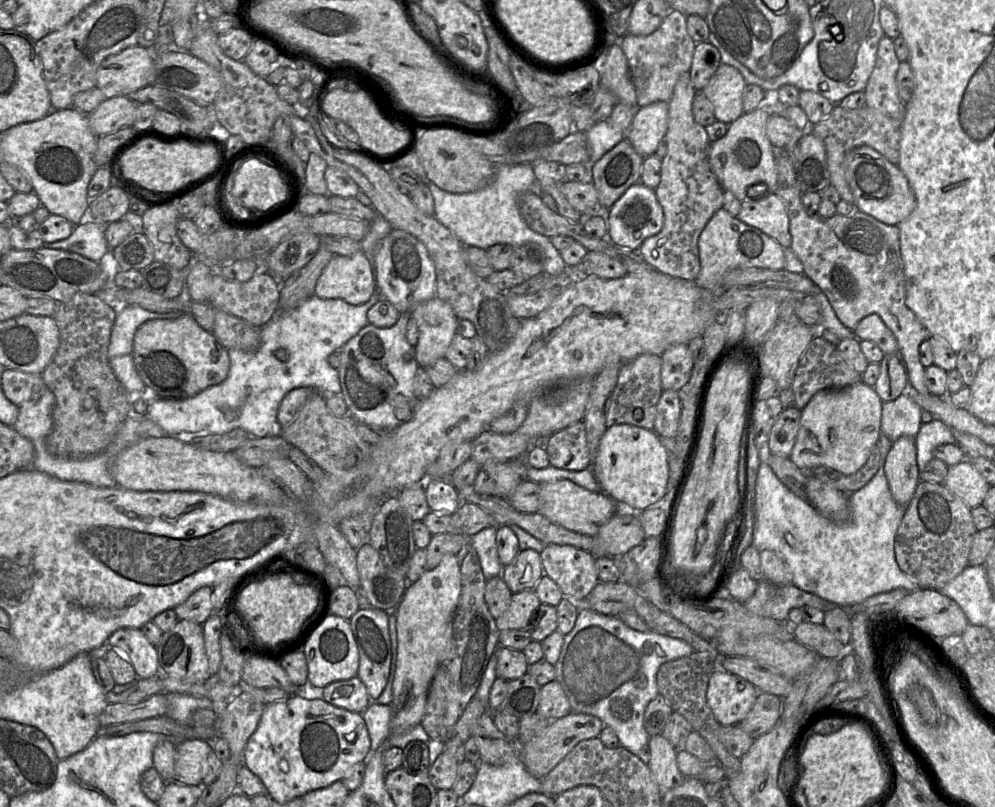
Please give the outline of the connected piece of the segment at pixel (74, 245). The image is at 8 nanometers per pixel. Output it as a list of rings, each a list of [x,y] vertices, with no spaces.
[[[87,222],[75,225],[71,235],[63,240],[45,243],[44,248],[62,249],[99,262],[109,250],[105,237],[107,224]]]

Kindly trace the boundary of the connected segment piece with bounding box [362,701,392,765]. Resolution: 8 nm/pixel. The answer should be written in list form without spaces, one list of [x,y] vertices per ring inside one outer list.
[[[371,701],[367,709],[363,712],[362,717],[371,740],[370,749],[364,759],[366,765],[369,758],[390,735],[391,705],[382,705]]]

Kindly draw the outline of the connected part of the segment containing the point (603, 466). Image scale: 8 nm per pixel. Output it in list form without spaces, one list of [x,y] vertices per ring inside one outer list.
[[[617,424],[606,429],[591,468],[600,489],[633,512],[641,512],[651,505],[658,505],[667,493],[669,466],[667,451],[659,435],[646,428]]]

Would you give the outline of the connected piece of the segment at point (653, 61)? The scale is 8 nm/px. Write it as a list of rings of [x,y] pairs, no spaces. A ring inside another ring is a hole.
[[[670,10],[669,14],[664,18],[659,28],[655,30],[653,33],[651,33],[650,35],[640,36],[640,35],[626,34],[621,39],[613,39],[613,40],[619,40],[619,44],[627,58],[631,80],[636,90],[637,107],[644,107],[644,106],[647,106],[657,101],[669,102],[672,97],[673,90],[674,90],[674,87],[678,79],[683,73],[688,72],[692,65],[692,59],[693,59],[693,54],[694,54],[696,43],[694,42],[694,40],[691,38],[691,36],[689,35],[687,31],[687,16],[683,15],[677,10]]]

